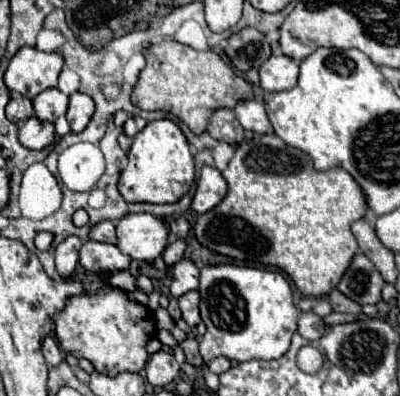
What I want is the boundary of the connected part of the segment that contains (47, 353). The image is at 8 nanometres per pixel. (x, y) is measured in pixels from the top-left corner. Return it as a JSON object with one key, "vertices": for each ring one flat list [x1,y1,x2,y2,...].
{"vertices":[[45,337,41,351,43,351,43,357,45,357,47,365,51,365,51,367,57,367,65,361,65,353,59,349,59,345,53,337]]}

